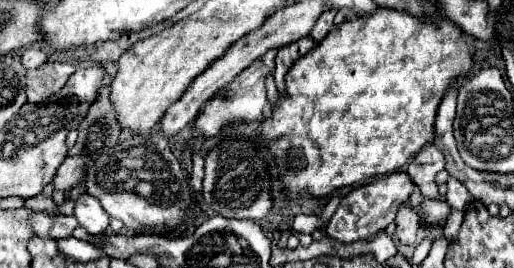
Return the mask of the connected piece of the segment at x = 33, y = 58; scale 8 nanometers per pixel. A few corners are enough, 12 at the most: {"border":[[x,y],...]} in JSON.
{"border":[[25,48],[21,64],[39,68],[47,62],[47,52],[41,48]]}

